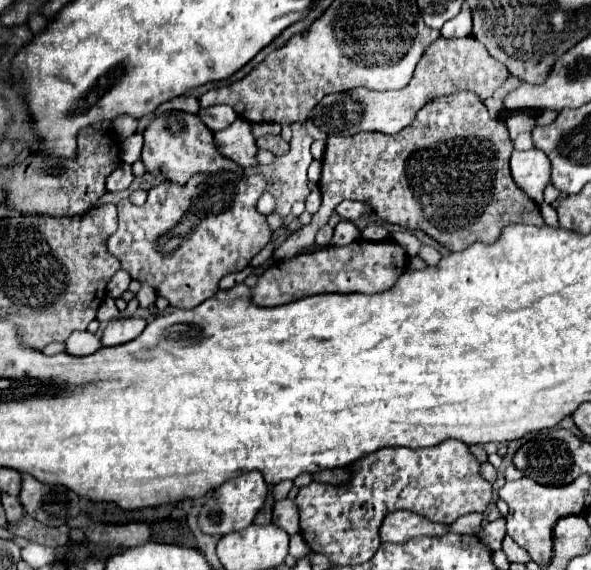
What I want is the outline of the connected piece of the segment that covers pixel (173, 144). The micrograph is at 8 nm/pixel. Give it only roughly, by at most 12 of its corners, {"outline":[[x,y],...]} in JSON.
{"outline":[[197,114],[147,126],[135,176],[185,184],[195,172],[243,172],[215,150]]}

